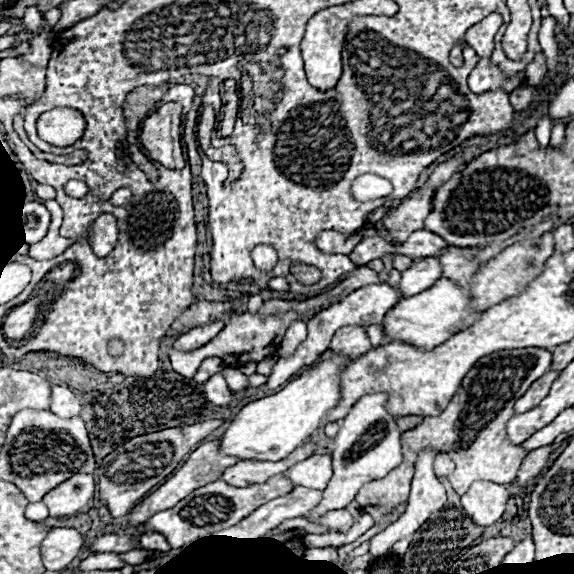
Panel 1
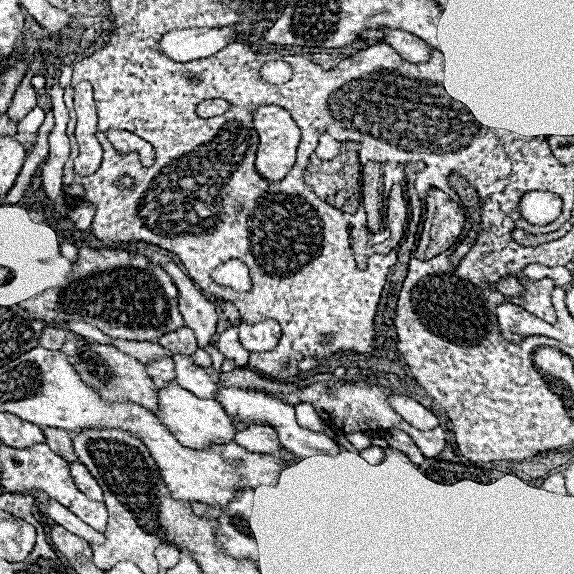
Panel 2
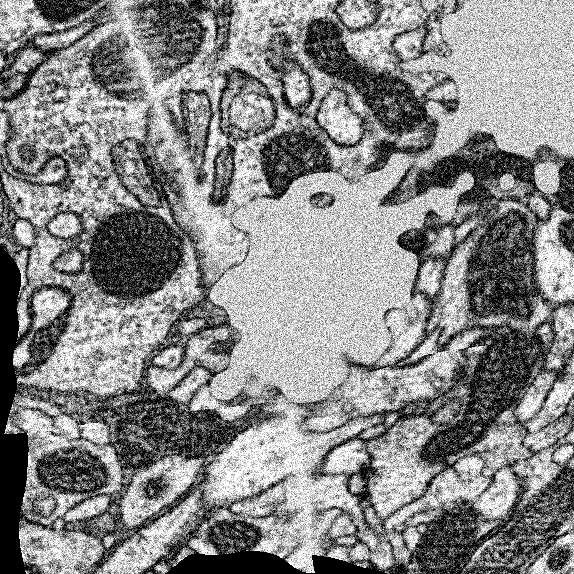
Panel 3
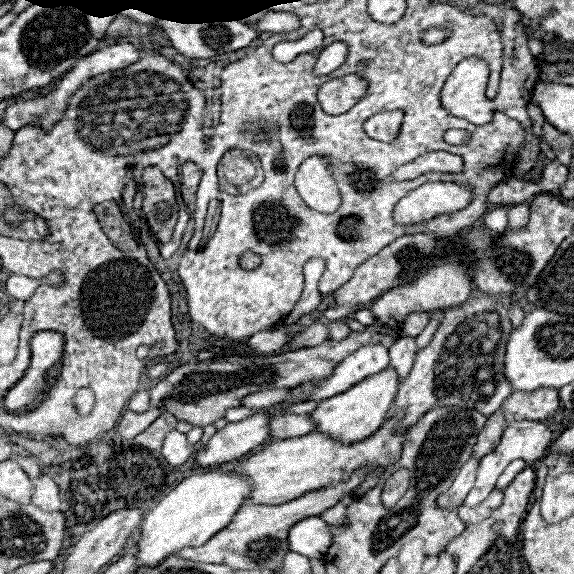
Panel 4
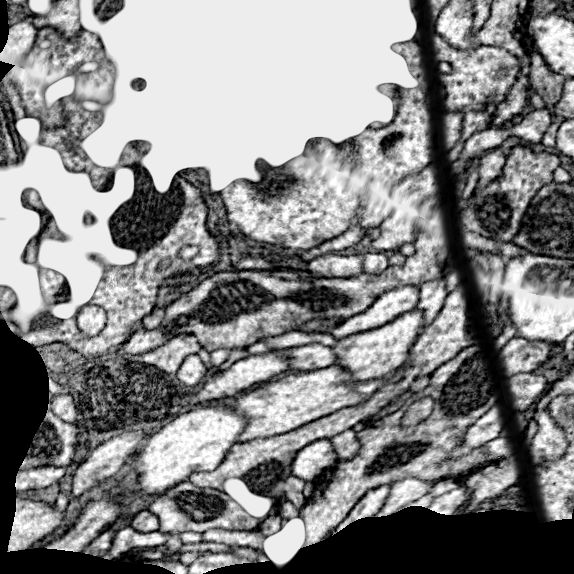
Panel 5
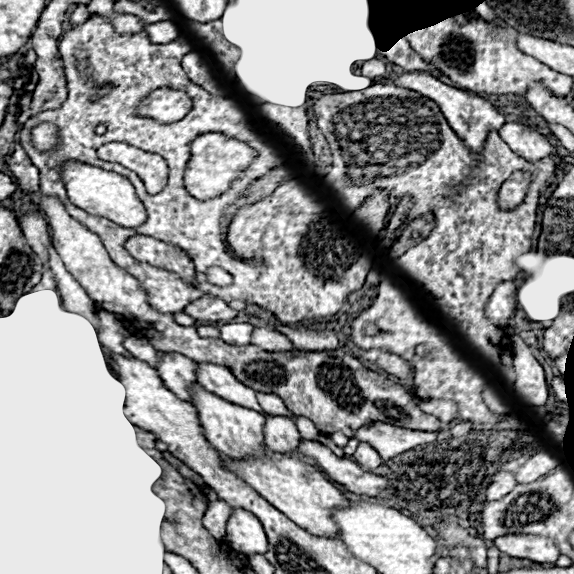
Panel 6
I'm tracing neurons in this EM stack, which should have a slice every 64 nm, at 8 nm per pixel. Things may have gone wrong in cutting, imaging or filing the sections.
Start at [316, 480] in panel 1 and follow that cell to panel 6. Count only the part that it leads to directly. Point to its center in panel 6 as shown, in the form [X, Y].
[245, 535]

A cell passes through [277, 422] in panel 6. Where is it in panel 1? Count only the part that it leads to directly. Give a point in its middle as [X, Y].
[351, 343]

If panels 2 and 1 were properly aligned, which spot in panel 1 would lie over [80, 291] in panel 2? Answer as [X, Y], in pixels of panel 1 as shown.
[528, 191]

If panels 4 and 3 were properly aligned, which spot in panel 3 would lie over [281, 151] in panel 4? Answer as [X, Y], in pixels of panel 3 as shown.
[297, 81]

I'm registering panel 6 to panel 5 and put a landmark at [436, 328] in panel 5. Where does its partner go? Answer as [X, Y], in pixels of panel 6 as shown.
[158, 394]

